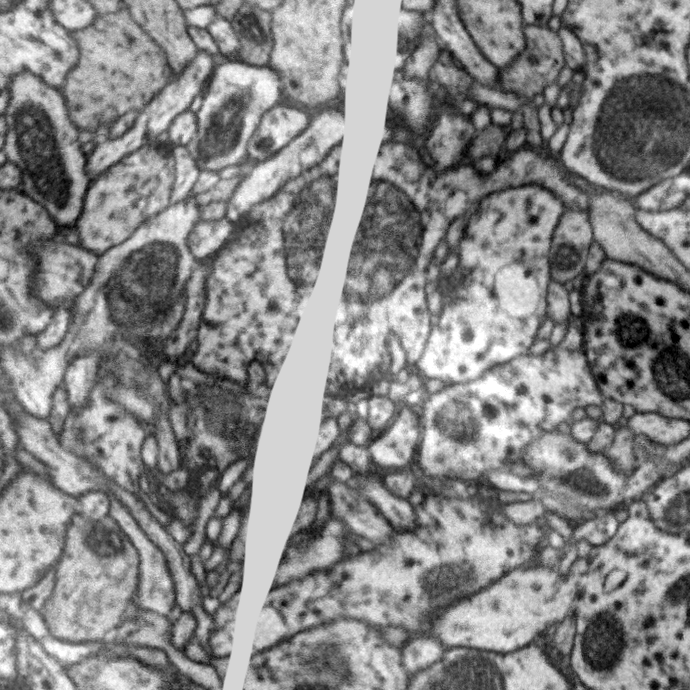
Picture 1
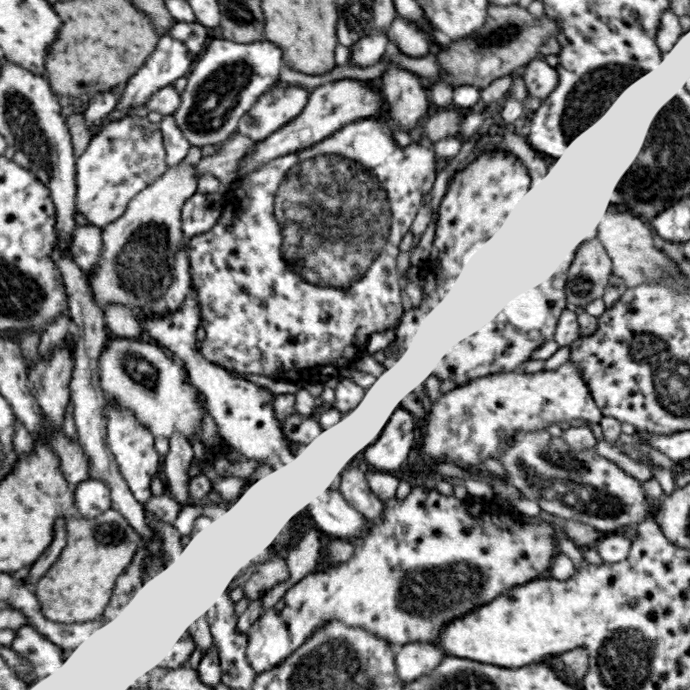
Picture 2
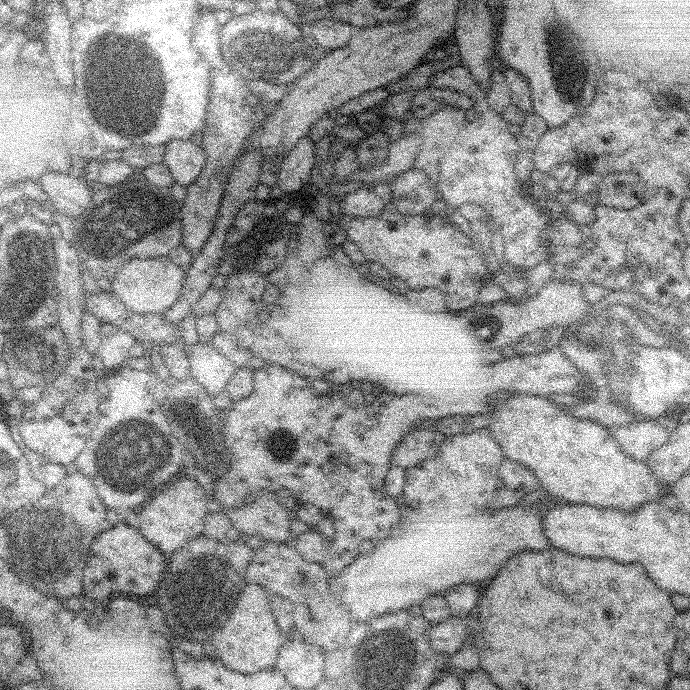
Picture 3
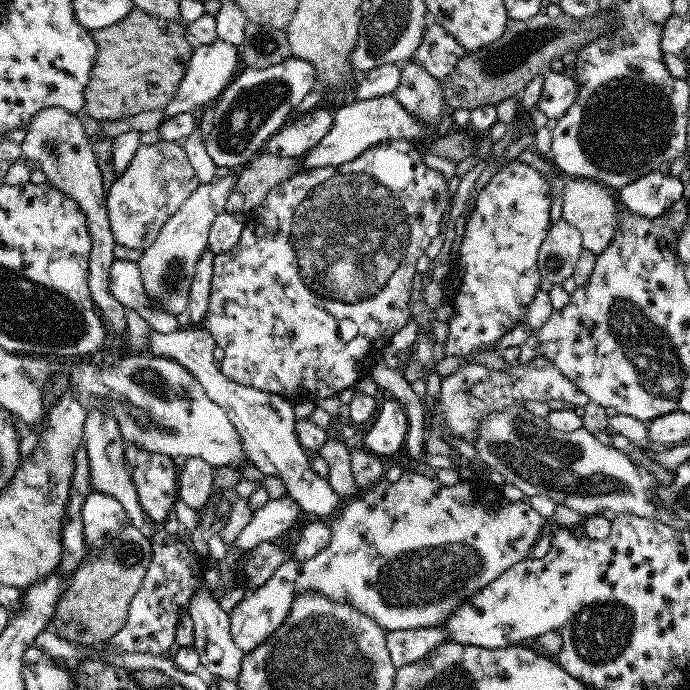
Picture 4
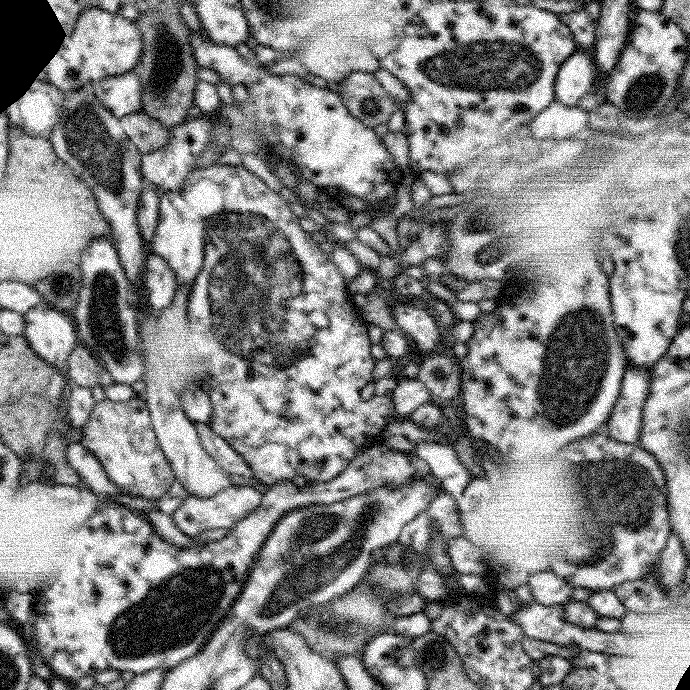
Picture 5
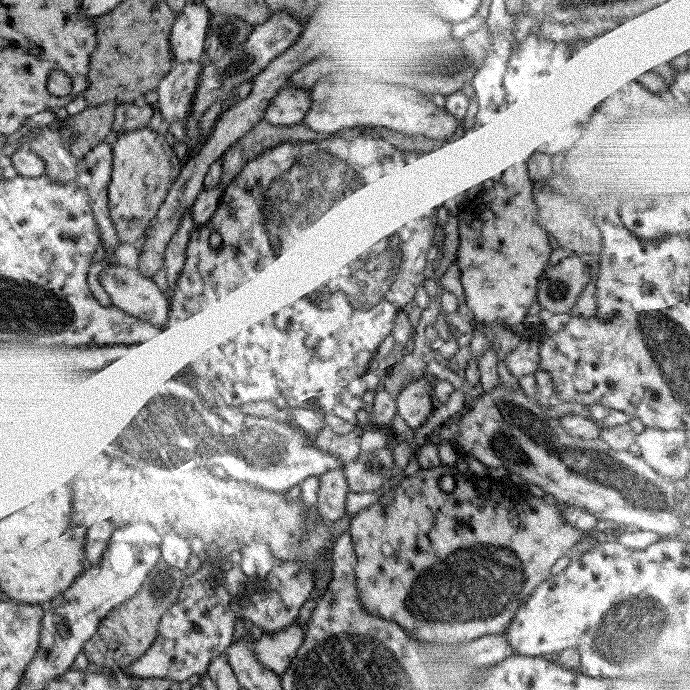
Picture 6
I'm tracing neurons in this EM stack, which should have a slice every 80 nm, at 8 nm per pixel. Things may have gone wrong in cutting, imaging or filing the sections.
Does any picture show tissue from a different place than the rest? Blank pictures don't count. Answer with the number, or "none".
3

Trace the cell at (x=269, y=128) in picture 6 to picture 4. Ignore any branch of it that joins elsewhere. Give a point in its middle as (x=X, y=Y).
(x=258, y=180)

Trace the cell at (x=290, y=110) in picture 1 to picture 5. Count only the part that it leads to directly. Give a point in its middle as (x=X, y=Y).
(x=161, y=281)

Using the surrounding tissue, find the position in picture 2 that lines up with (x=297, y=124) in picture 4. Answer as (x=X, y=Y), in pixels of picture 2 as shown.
(x=273, y=101)

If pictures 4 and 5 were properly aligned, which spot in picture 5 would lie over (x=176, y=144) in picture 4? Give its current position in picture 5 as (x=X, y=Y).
(x=99, y=406)

